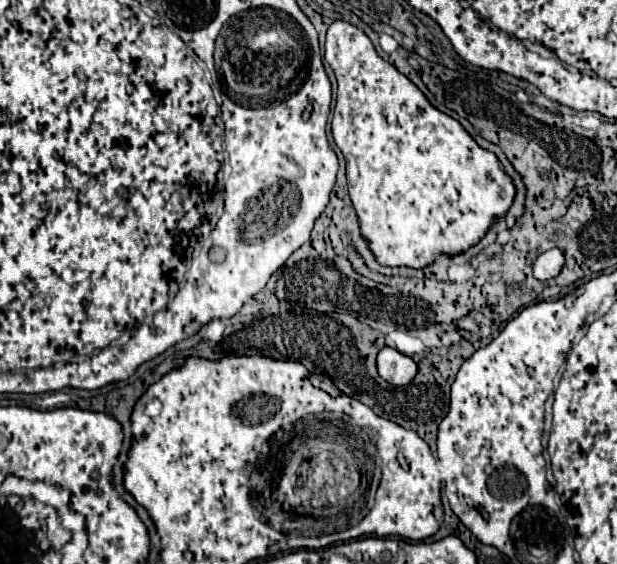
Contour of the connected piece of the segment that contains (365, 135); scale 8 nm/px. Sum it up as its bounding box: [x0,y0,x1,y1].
[324,20,516,268]

